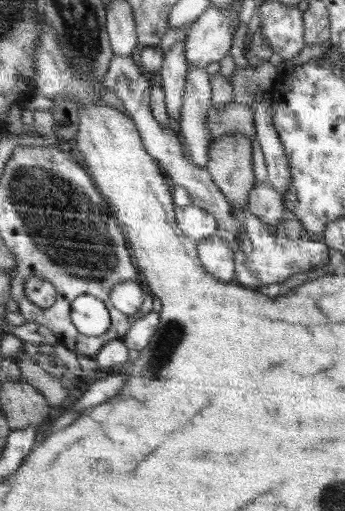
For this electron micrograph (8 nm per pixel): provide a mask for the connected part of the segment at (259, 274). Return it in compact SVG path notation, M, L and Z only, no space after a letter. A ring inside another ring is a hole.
M113 57L113 63L103 77L103 85L107 85L107 91L111 91L123 103L123 109L127 111L127 115L131 115L131 119L135 121L135 127L139 129L145 149L155 159L159 159L159 165L169 175L171 183L187 189L187 193L191 195L191 205L213 215L215 225L217 225L215 235L225 239L229 249L233 251L233 263L235 263L235 279L233 281L235 283L241 283L241 287L249 287L249 289L263 287L269 283L281 285L297 273L309 273L317 267L327 265L329 247L321 239L311 239L307 229L303 229L301 221L297 221L293 217L291 219L283 217L281 223L269 225L269 223L263 223L251 211L247 211L247 209L235 211L227 203L225 195L219 193L219 187L211 181L209 171L197 169L197 165L187 159L185 147L179 139L179 133L171 131L171 129L163 129L163 125L159 125L159 121L155 121L155 113L151 109L151 77L147 77L141 71L135 57L131 57L131 59Z

